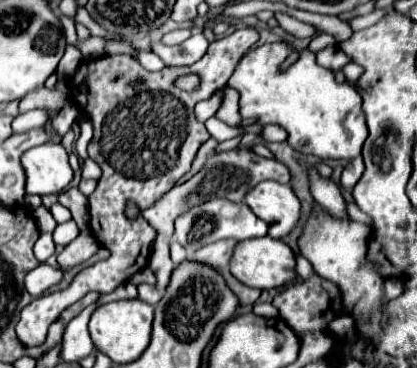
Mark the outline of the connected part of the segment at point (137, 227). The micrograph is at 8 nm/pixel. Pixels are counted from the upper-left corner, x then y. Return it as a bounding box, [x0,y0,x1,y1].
[16,27,258,345]

